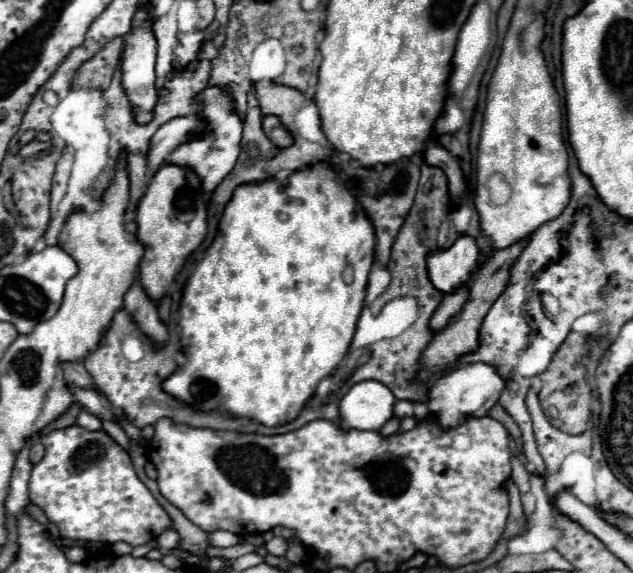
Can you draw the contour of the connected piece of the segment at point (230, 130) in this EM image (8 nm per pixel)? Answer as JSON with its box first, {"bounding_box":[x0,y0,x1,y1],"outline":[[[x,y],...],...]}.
{"bounding_box":[168,86,242,194],"outline":[[[208,86],[198,100],[204,104],[204,110],[200,112],[202,116],[208,118],[208,130],[202,140],[190,140],[182,146],[178,146],[170,156],[168,164],[184,164],[184,168],[196,168],[196,176],[204,180],[204,192],[212,194],[214,188],[224,180],[224,176],[234,168],[238,154],[240,154],[240,138],[242,138],[242,122],[238,114],[232,108],[232,100],[214,86]]]}

